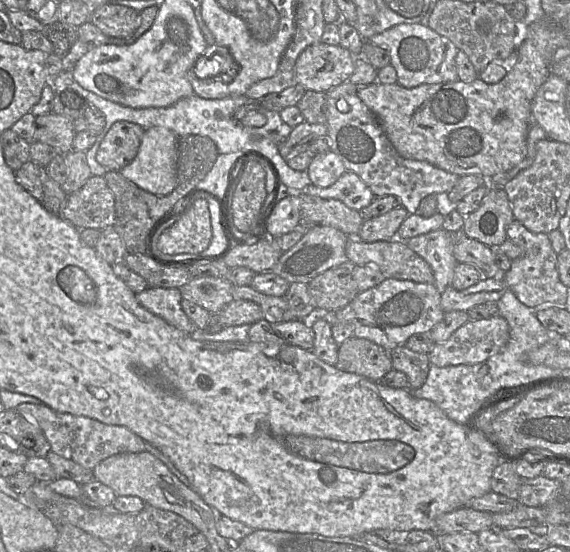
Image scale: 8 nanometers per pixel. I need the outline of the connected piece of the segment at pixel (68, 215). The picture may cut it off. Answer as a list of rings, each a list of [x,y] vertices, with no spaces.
[[[91,176],[78,190],[67,195],[60,216],[75,228],[103,230],[115,224],[115,200],[104,176]]]

